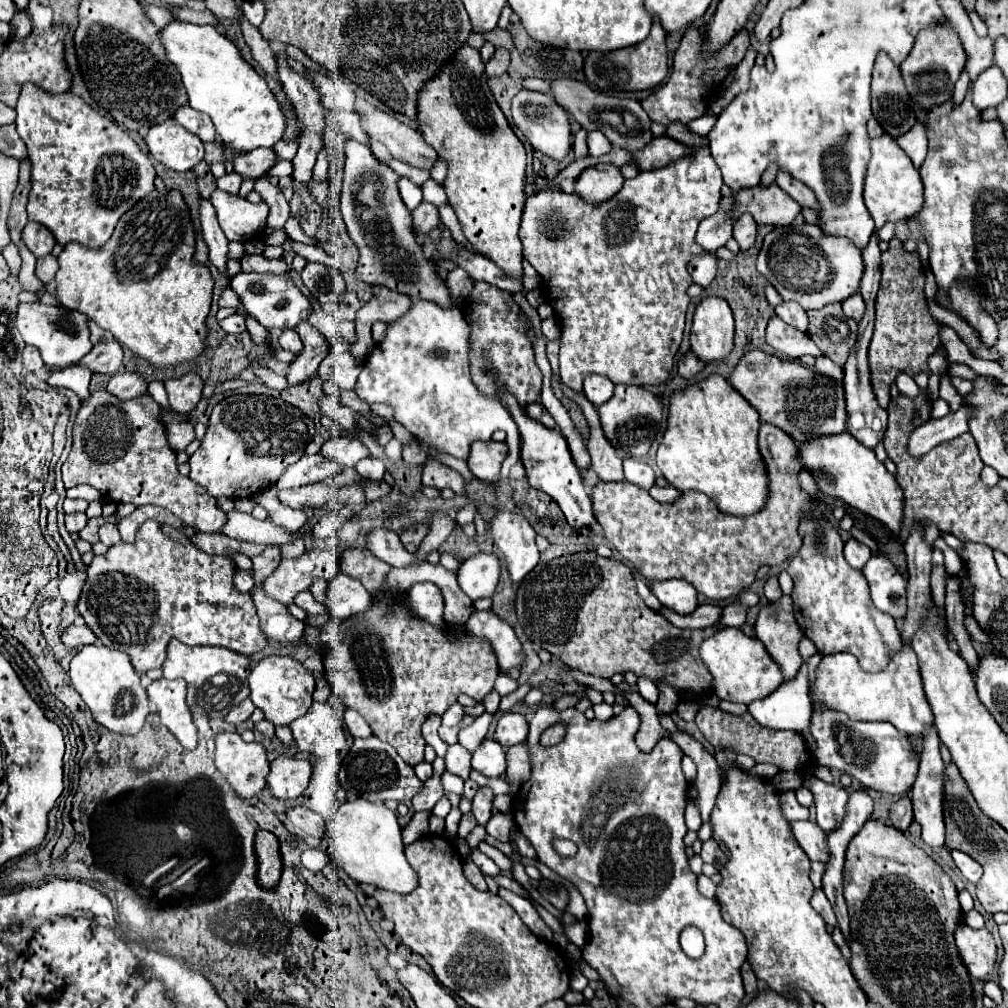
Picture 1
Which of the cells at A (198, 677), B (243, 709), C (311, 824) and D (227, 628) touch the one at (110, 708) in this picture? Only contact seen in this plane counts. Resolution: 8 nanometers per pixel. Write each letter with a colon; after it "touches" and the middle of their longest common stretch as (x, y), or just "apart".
A: apart
B: apart
C: apart
D: touches (116, 650)

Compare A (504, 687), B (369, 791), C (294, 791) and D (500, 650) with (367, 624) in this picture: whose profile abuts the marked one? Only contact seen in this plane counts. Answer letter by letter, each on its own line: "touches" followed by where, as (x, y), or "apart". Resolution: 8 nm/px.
A: touches (495, 680)
B: touches (394, 748)
C: apart
D: touches (489, 645)

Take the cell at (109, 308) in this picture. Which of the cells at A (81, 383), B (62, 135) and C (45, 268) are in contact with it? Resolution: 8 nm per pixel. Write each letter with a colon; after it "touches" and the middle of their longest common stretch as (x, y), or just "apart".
A: apart
B: touches (114, 227)
C: touches (56, 271)

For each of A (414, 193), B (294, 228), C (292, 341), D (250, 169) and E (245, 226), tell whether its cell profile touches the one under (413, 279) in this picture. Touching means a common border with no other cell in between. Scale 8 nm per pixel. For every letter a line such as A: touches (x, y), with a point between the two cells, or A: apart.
A: touches (400, 196)
B: apart
C: apart
D: apart
E: apart

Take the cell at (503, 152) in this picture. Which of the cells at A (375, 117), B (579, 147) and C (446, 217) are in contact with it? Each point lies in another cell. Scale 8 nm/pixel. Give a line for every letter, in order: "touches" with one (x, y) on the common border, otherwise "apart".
A: touches (426, 141)
B: apart
C: touches (462, 228)

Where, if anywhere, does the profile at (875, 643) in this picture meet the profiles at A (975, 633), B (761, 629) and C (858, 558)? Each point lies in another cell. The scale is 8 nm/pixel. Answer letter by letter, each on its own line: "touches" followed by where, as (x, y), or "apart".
A: apart
B: touches (794, 617)
C: touches (846, 560)

